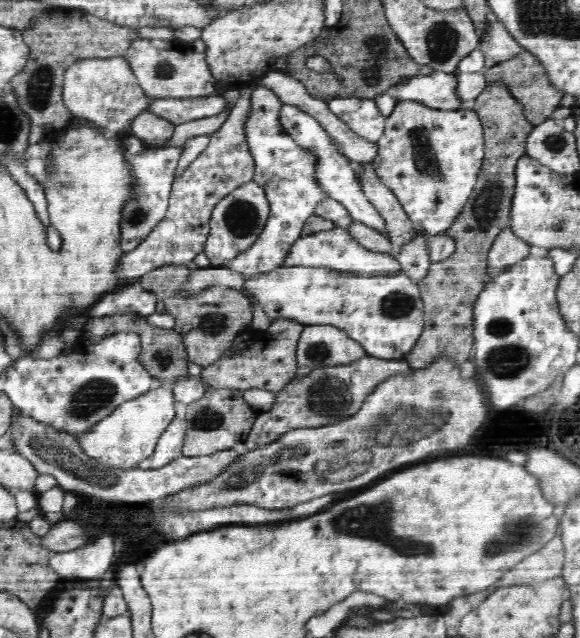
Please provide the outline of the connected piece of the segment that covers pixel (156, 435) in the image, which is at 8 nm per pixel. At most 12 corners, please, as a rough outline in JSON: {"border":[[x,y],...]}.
{"border":[[157,384],[78,434],[86,455],[138,468],[176,417]]}

